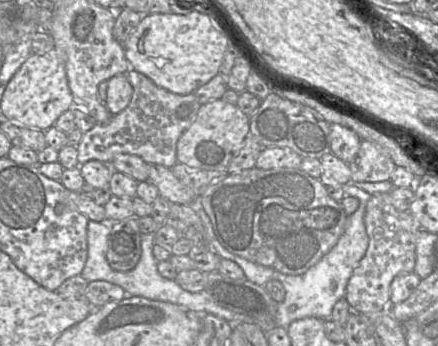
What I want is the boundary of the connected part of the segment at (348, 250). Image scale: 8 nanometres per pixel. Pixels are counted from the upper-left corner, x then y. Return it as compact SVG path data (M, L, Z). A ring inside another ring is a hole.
M351 179L342 187L344 197L357 198L359 200L359 207L356 212L347 217L345 230L336 245L319 262L301 275L283 274L273 268L253 263L228 251L215 236L211 220L198 199L195 201L195 210L204 225L204 239L209 248L214 250L220 258L228 259L238 264L243 269L245 277L257 285L264 286L270 280L277 280L282 283L285 289L285 299L278 304L276 313L277 327L287 328L293 321L306 317L317 317L323 320L330 319L333 306L338 300L344 298L347 283L368 248L369 238L364 224L366 204L371 195L390 193L394 188L390 180L382 182L353 182Z

